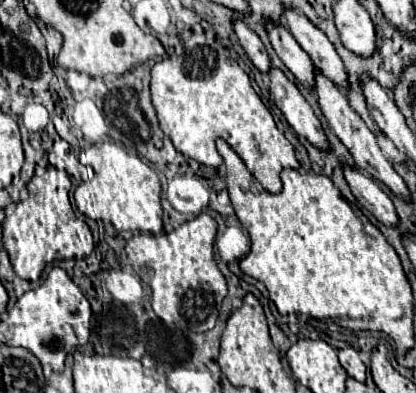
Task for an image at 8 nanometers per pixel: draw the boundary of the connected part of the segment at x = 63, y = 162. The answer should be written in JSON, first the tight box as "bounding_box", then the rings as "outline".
{"bounding_box":[48,139,94,200],"outline":[[[62,139],[55,141],[48,151],[48,161],[51,166],[66,171],[72,177],[72,187],[69,191],[70,200],[74,200],[74,191],[79,185],[77,180],[86,181],[94,176],[94,170],[90,166],[81,165],[74,150]]]}

